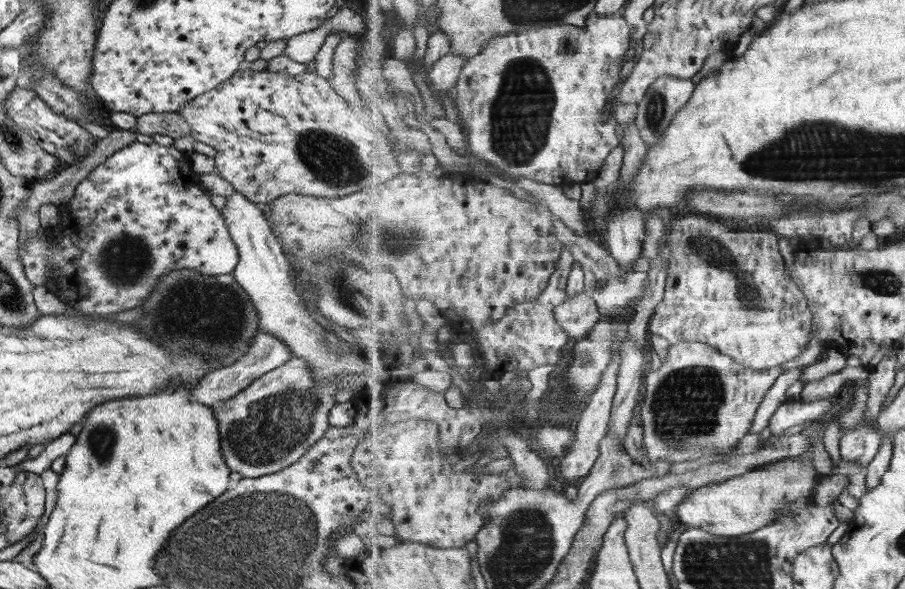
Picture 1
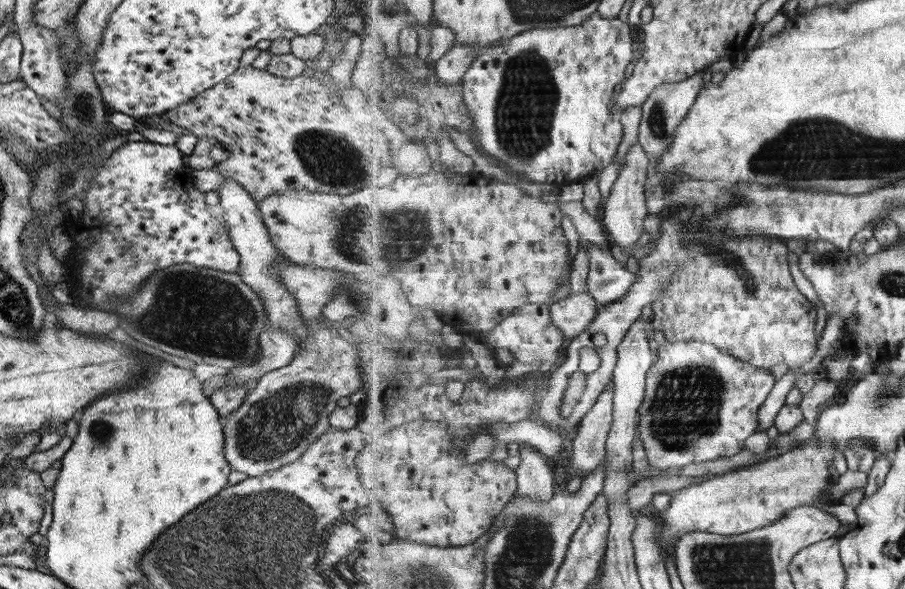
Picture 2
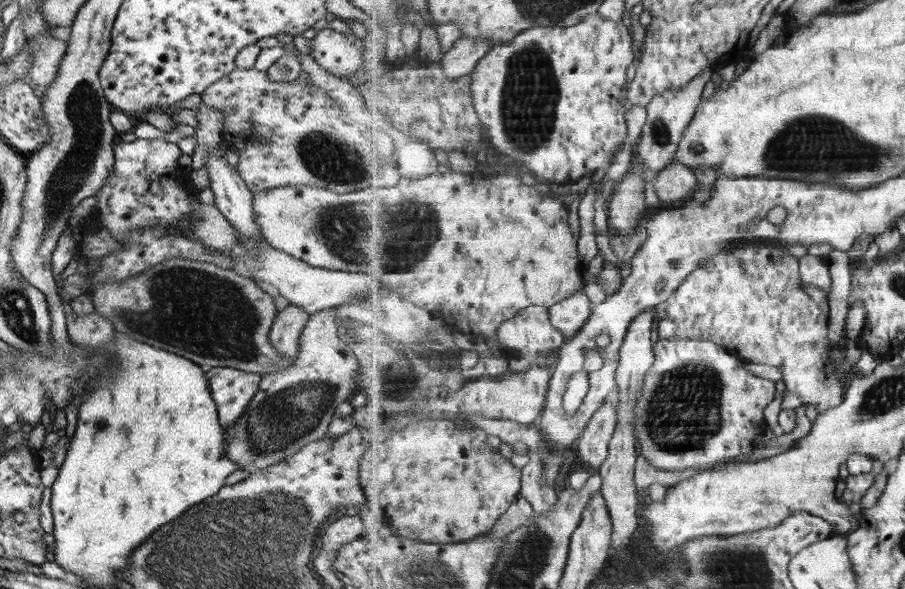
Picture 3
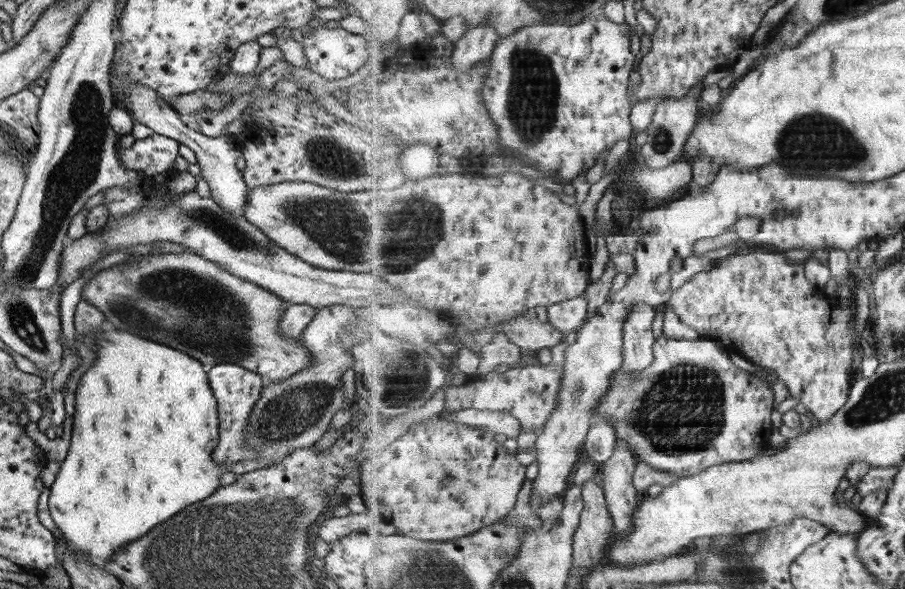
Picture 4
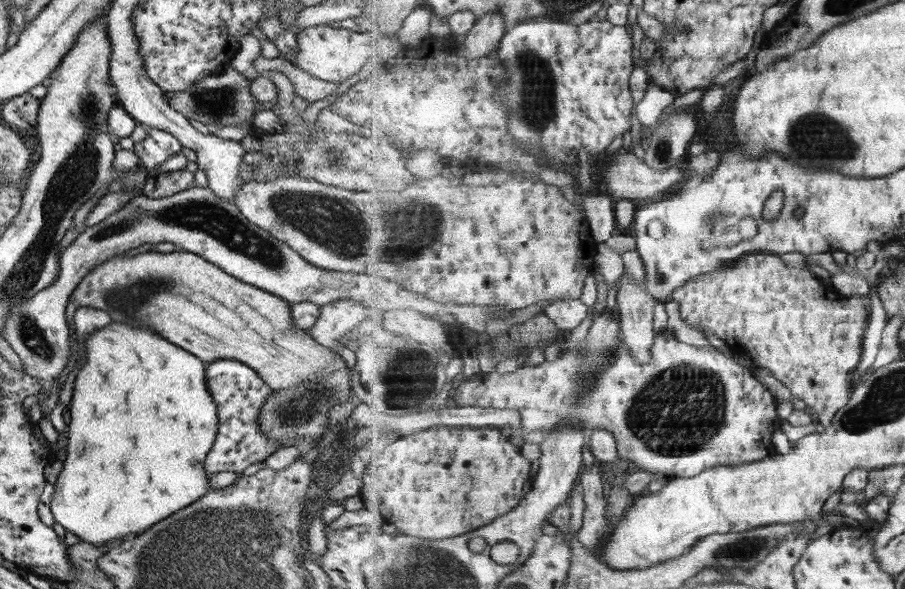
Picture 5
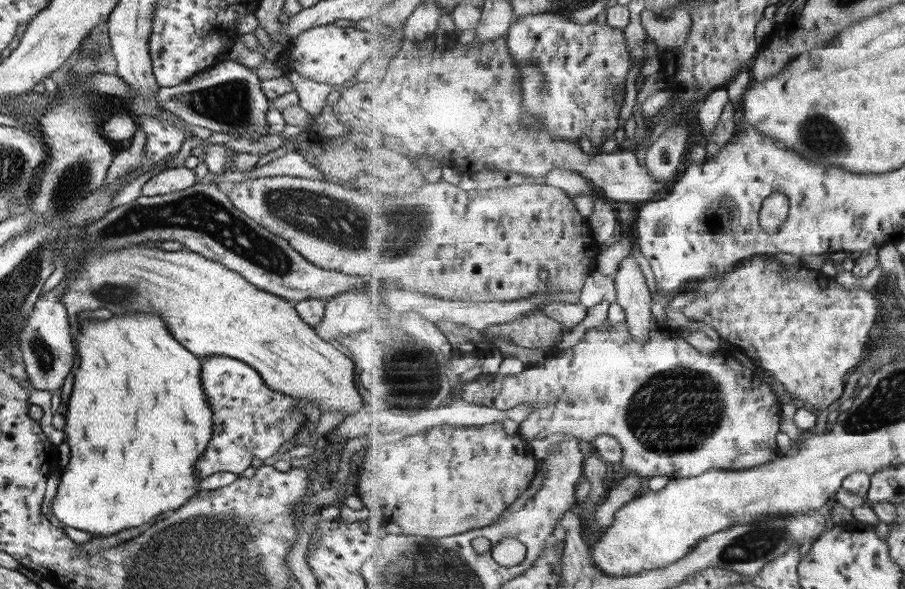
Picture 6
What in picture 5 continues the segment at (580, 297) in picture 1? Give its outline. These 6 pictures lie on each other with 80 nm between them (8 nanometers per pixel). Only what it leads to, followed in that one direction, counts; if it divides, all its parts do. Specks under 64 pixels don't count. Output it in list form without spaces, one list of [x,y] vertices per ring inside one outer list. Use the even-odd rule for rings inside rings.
[[[563,299],[551,303],[545,308],[544,313],[555,321],[564,335],[577,328],[589,316],[589,306],[581,299]]]

